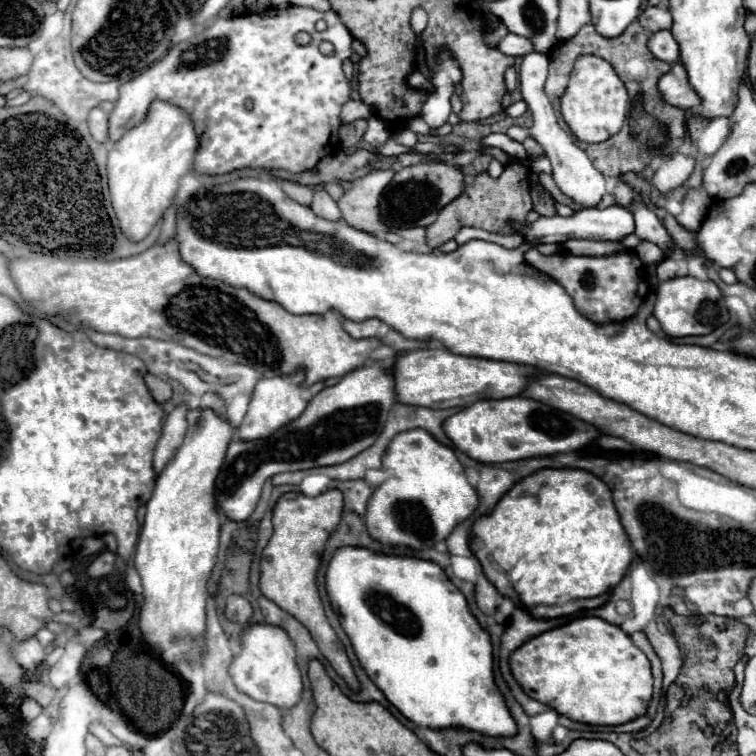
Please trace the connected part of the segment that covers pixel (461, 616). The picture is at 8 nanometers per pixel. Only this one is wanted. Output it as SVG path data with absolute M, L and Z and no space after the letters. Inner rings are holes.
M347 547L333 555L325 579L329 601L351 639L361 667L409 721L427 729L461 727L489 737L515 737L519 733L505 697L495 685L491 637L469 611L463 593L437 563Z

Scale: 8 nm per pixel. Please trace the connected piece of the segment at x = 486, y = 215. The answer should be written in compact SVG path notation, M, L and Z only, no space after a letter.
M511 161L505 165L505 171L501 173L501 177L493 179L487 171L479 173L473 181L473 185L467 185L465 191L453 199L449 205L445 205L439 211L439 217L427 227L427 245L431 249L441 247L443 243L447 243L449 239L453 239L457 235L457 231L465 225L469 227L479 227L491 233L503 233L503 235L511 235L513 229L509 227L511 219L517 221L525 221L525 215L533 209L531 205L531 181L529 181L531 169L525 167L519 161Z

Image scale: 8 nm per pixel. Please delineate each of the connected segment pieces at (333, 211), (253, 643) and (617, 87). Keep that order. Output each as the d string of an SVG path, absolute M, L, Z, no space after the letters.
M317 189L313 193L313 203L311 209L315 215L319 217L327 217L329 221L339 221L341 219L341 211L337 207L337 203L329 197L329 193L325 189Z
M251 625L241 637L241 653L233 659L229 669L239 691L255 701L271 703L279 709L291 709L299 703L303 693L301 671L295 663L295 645L289 635L275 625Z
M581 55L575 63L567 91L561 99L561 113L565 123L579 141L601 143L623 127L627 103L629 103L627 89L613 71L613 67L595 55Z

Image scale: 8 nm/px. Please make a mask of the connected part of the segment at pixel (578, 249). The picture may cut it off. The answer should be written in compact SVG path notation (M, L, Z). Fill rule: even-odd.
M569 239L562 244L573 255L577 256L603 256L613 255L625 251L619 241L587 241L587 239Z

